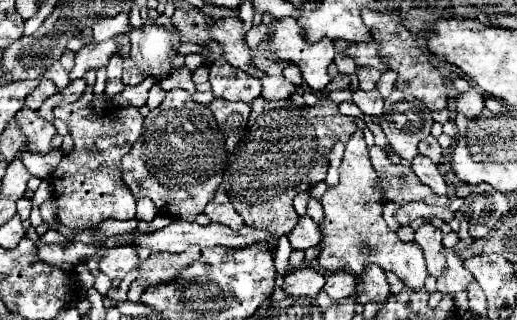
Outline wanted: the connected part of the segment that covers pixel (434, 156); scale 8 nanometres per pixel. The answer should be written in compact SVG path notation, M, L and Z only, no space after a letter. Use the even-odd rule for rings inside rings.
M426 136L424 140L420 140L418 150L420 150L420 154L428 156L434 162L442 160L442 148L440 148L440 144L438 144L438 140L434 136Z

